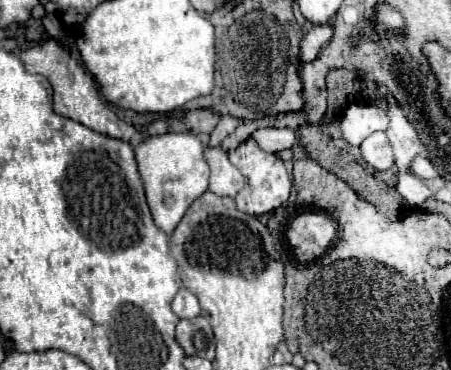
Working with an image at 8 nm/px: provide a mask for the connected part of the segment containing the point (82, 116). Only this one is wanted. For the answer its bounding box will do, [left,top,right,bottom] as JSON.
[19,39,145,145]

